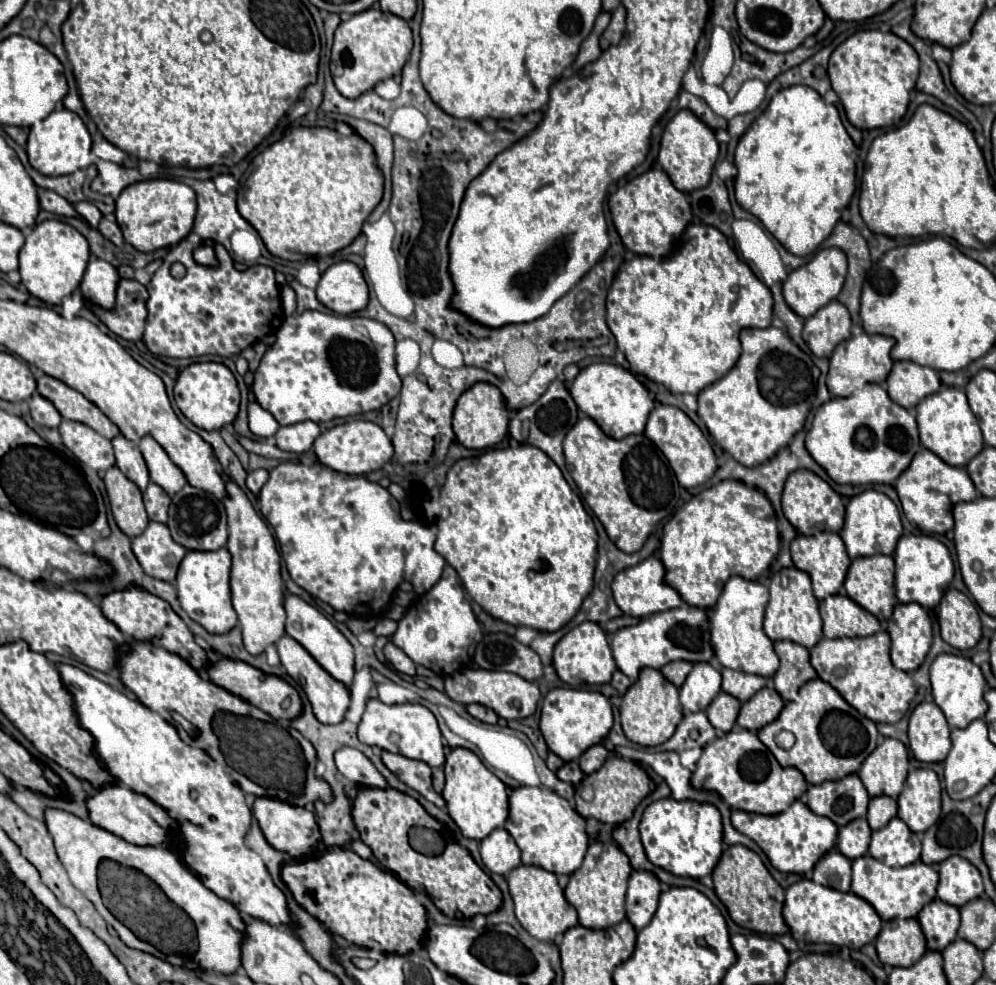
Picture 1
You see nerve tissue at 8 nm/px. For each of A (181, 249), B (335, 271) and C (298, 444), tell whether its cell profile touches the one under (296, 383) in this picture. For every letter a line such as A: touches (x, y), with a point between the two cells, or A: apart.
A: touches (280, 324)
B: touches (342, 314)
C: touches (300, 422)

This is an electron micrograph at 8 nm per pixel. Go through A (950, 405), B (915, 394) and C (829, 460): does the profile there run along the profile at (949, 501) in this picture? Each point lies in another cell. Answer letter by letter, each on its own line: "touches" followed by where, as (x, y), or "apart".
A: touches (941, 458)
B: apart
C: touches (908, 466)

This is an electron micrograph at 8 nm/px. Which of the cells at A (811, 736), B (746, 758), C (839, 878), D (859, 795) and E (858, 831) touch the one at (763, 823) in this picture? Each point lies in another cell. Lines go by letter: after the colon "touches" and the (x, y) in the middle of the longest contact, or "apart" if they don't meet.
A: apart
B: touches (767, 814)
C: touches (820, 858)
D: touches (820, 814)
E: touches (836, 837)

